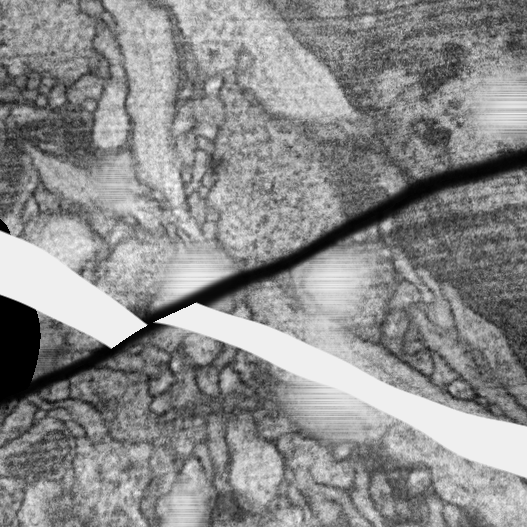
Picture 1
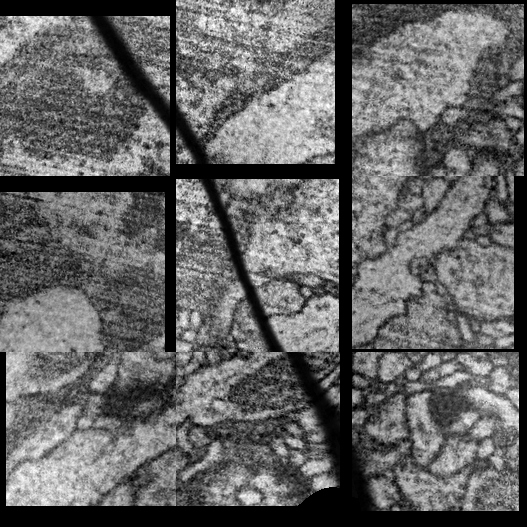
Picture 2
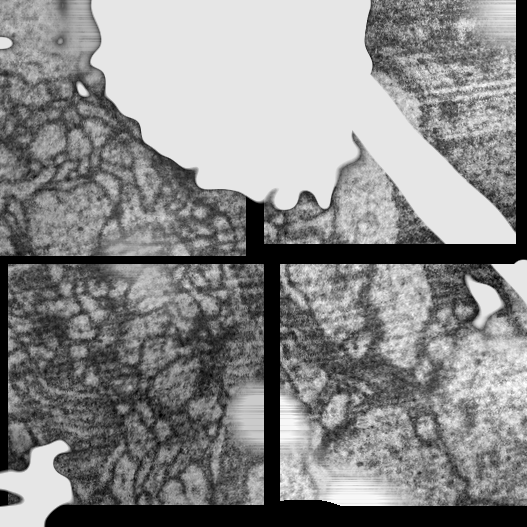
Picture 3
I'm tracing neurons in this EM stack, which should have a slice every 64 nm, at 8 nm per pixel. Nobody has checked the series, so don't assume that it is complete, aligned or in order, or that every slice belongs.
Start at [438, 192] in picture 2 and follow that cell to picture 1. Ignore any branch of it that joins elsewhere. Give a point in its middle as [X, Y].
[187, 147]

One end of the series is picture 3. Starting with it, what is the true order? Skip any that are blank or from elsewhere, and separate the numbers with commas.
3, 2, 1

